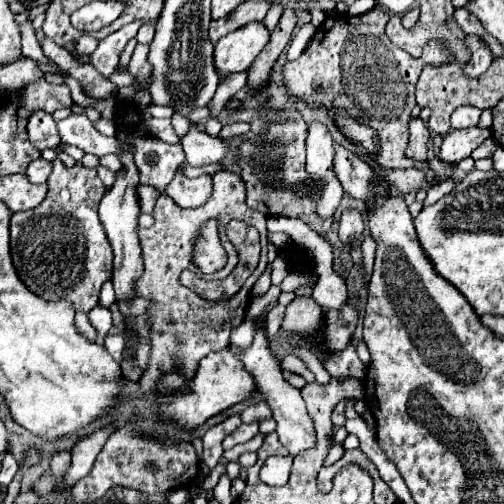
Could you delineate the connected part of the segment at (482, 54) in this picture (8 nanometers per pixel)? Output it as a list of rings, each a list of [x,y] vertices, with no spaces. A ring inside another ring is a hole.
[[[466,36],[466,48],[472,52],[470,60],[464,64],[464,74],[468,78],[476,78],[478,74],[486,72],[486,64],[492,62],[492,54],[488,48],[482,48],[476,36]]]

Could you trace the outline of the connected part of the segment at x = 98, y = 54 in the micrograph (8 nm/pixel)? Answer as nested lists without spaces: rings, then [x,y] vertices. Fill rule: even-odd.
[[[144,20],[132,22],[132,24],[124,26],[124,28],[120,28],[118,32],[106,36],[104,40],[100,40],[100,42],[98,42],[98,48],[96,48],[96,50],[92,52],[92,56],[90,56],[90,64],[92,64],[98,72],[102,72],[104,76],[114,74],[114,72],[116,72],[116,66],[118,66],[118,58],[120,58],[124,46],[128,44],[130,38],[136,36],[136,32],[138,32],[138,28],[140,28],[142,24],[144,24]]]

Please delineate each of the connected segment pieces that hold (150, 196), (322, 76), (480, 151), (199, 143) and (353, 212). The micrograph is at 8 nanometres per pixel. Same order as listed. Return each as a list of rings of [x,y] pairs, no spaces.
[[[140,184],[140,186],[138,186],[138,198],[140,198],[140,208],[142,208],[142,212],[152,214],[158,196],[160,196],[160,192],[156,192],[154,188],[148,188],[148,186]]]
[[[374,6],[372,10],[368,10],[366,14],[360,16],[332,16],[326,18],[324,24],[316,30],[316,34],[312,36],[308,48],[304,50],[304,54],[294,60],[288,62],[282,70],[284,76],[284,86],[290,94],[290,98],[294,100],[302,100],[312,108],[322,108],[328,112],[328,116],[332,118],[336,112],[346,112],[348,116],[352,116],[356,122],[370,126],[376,136],[378,136],[378,150],[376,152],[368,152],[362,146],[354,146],[354,152],[362,158],[366,158],[370,164],[374,166],[382,166],[382,168],[408,168],[408,166],[416,166],[420,170],[430,170],[428,162],[416,162],[412,158],[406,156],[406,146],[408,146],[408,120],[410,120],[410,112],[416,106],[416,82],[418,76],[424,68],[424,62],[420,58],[412,58],[408,52],[404,52],[402,48],[394,46],[384,28],[388,22],[388,12],[382,6]]]
[[[490,137],[472,152],[471,157],[475,161],[478,159],[491,157],[497,149],[497,146],[498,144],[495,143],[494,138]]]
[[[192,126],[182,138],[182,148],[190,166],[206,166],[224,160],[230,150],[230,144],[220,136],[210,136]]]
[[[346,208],[342,214],[340,214],[340,240],[344,244],[350,244],[352,240],[358,240],[364,232],[364,218],[362,214],[356,210],[356,208]]]

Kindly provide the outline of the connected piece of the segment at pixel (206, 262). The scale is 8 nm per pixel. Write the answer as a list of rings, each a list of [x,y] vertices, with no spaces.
[[[216,222],[202,228],[202,236],[196,244],[192,260],[204,274],[212,274],[227,263],[227,254],[220,243]]]

